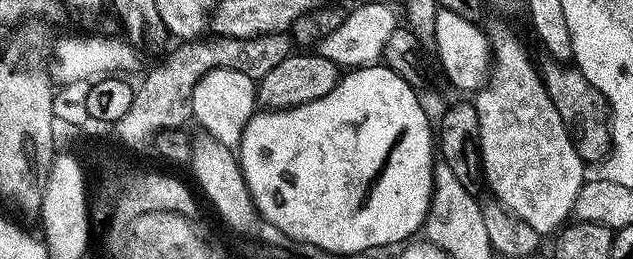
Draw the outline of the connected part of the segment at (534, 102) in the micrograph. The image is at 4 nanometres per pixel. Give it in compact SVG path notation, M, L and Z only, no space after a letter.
M487 27L485 32L490 39L493 62L486 84L479 88L474 96L476 99L473 99L479 122L477 151L481 156L481 175L487 178L491 186L490 194L509 214L531 225L542 237L547 237L558 232L568 222L575 198L585 182L585 164L573 145L561 113L553 101L549 101L549 93L539 75L536 60L531 60L526 45L515 36L514 29Z

